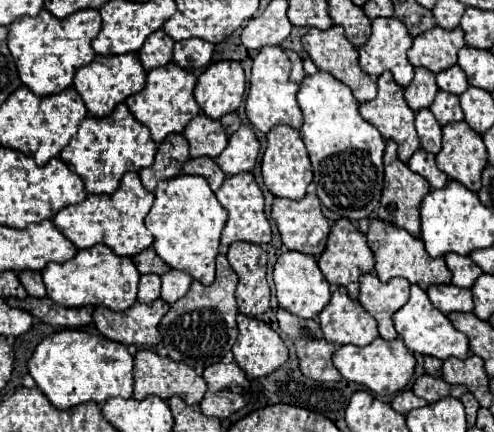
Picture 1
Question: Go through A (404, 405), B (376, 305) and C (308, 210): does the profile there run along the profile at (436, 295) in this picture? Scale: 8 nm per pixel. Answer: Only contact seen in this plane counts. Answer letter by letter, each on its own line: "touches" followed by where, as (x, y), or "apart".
A: apart
B: apart
C: apart

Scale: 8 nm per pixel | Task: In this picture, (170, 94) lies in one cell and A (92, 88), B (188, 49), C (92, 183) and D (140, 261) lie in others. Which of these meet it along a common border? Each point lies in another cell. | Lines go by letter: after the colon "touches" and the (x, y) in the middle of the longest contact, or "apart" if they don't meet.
A: touches (140, 90)
B: touches (180, 66)
C: touches (141, 122)
D: apart

